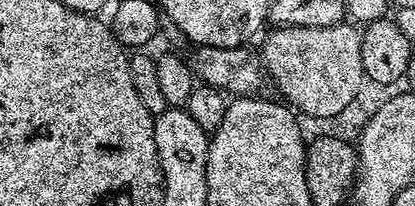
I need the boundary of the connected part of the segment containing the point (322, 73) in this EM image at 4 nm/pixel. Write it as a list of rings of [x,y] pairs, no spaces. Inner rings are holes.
[[[342,22],[340,24],[331,25],[329,27],[297,27],[297,26],[282,26],[272,29],[273,31],[265,40],[263,46],[263,56],[261,62],[264,66],[266,75],[273,80],[274,84],[279,87],[282,95],[280,97],[287,101],[296,111],[301,110],[303,113],[313,118],[333,118],[339,115],[343,110],[347,109],[360,92],[363,82],[365,83],[365,75],[363,73],[363,65],[361,64],[361,38],[362,33],[352,23]]]

